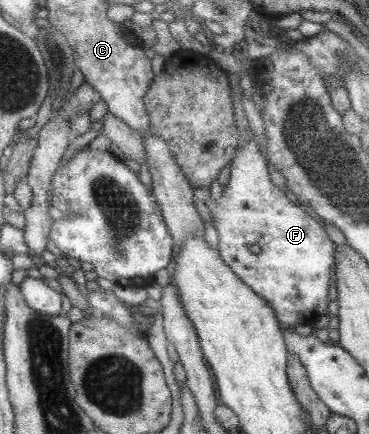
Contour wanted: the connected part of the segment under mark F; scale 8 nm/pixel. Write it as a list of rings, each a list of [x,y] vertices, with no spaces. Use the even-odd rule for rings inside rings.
[[[248,128],[246,133],[248,140],[242,146],[238,146],[233,156],[229,179],[221,195],[216,199],[208,197],[204,201],[212,216],[210,222],[216,230],[218,255],[244,285],[250,287],[270,305],[281,330],[292,330],[296,325],[313,326],[321,315],[327,313],[329,299],[326,295],[330,271],[334,265],[334,243],[328,239],[324,226],[317,217],[288,200],[283,190],[272,183],[267,172],[267,161],[258,148],[258,142],[254,140],[252,130]],[[252,244],[259,247],[258,253],[250,251]]]

